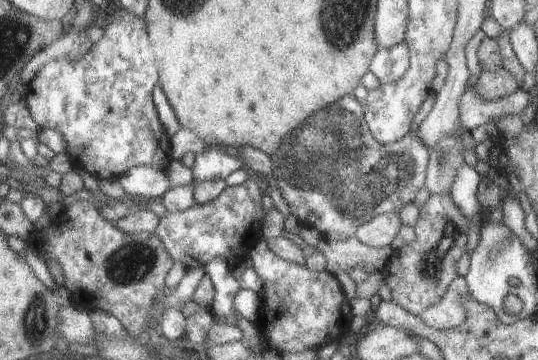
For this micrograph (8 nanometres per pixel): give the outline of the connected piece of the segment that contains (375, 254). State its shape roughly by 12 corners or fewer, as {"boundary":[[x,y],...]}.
{"boundary":[[321,237],[313,247],[327,261],[326,271],[345,272],[370,263],[383,272],[393,255],[389,245],[373,248],[354,238]]}

